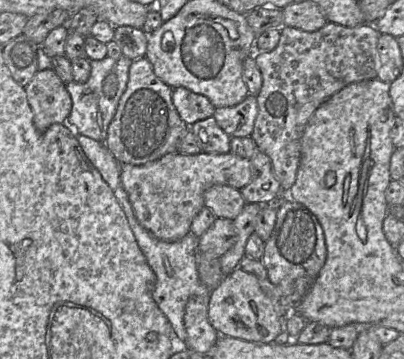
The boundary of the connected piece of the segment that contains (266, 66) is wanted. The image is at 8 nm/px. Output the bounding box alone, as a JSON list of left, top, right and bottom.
[250,22,379,192]

